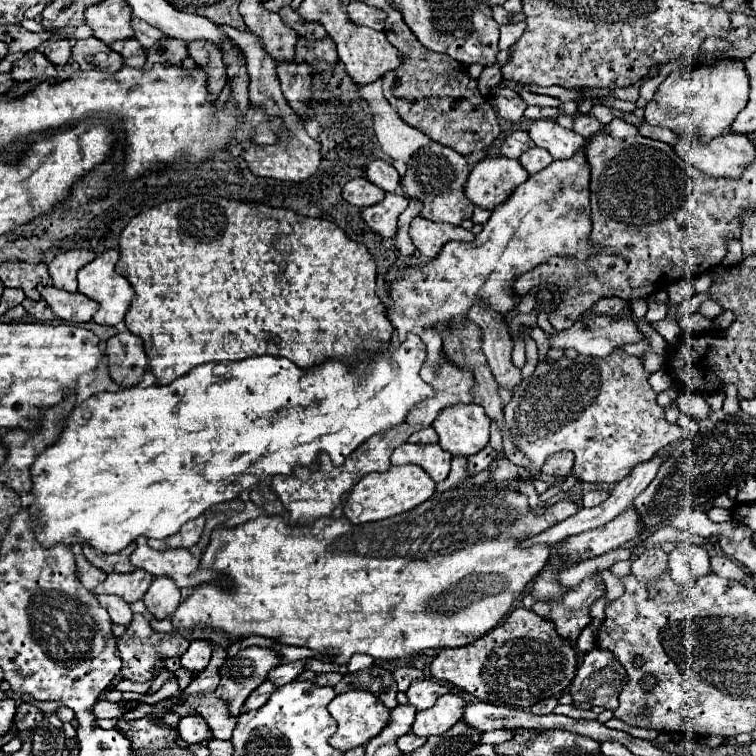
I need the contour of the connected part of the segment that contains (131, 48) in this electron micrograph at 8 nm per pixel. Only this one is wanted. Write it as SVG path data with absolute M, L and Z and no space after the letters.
M124 39L124 41L116 41L110 45L112 51L120 53L124 59L132 57L132 55L142 55L144 53L144 47L136 41L136 39Z

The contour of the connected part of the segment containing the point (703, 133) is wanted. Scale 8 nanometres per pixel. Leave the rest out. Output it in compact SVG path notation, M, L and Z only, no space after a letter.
M716 61L712 65L700 65L698 69L686 67L680 71L672 71L658 87L654 99L644 109L644 119L650 125L668 127L674 133L690 133L698 131L698 139L702 143L712 141L722 135L742 107L748 101L748 75L742 61Z

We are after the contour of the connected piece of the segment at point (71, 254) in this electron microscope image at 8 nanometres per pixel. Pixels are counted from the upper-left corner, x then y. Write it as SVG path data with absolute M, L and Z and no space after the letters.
M72 249L72 251L58 253L54 261L50 263L50 277L54 281L54 287L64 289L64 291L76 291L76 273L94 259L96 255L84 249Z

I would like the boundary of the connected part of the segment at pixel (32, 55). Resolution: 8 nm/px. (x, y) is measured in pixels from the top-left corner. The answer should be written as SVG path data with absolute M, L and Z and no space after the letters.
M30 51L22 59L14 61L10 71L10 77L16 83L48 81L48 79L56 79L56 75L58 75L56 65L52 65L40 51Z

